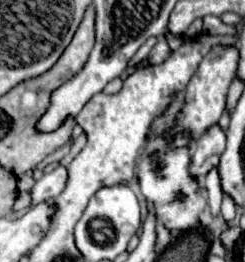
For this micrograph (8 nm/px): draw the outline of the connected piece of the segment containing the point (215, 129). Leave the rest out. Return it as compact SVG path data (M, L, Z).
M213 124L193 142L193 164L191 164L193 176L203 178L207 170L217 166L223 150L225 150L225 130L219 124Z

